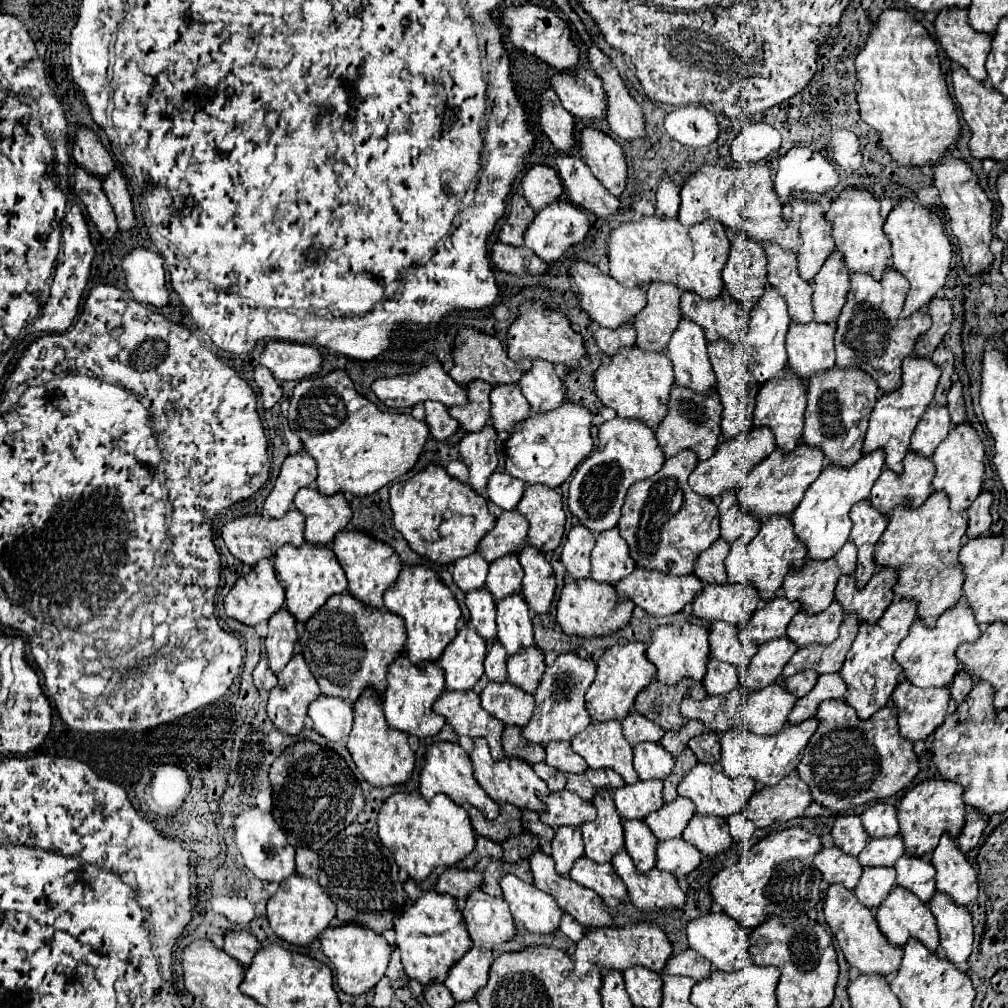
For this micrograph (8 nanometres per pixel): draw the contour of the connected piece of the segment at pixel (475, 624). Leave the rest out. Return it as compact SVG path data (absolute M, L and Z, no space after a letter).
M482 588L478 592L468 592L466 606L470 610L470 626L484 638L486 644L492 644L496 640L496 628L494 628L496 604L490 598L488 590Z

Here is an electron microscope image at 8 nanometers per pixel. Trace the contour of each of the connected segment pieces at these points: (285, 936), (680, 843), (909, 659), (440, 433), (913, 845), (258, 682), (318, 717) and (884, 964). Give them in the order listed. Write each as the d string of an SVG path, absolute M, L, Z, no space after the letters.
M294 874L268 900L268 914L266 916L268 916L270 928L274 930L274 934L280 940L294 944L294 946L308 946L320 936L320 932L324 928L330 926L332 918L336 916L336 908L334 908L334 902L326 896L326 892L322 892L322 888L316 880L302 878L302 876Z
M682 838L658 844L656 858L656 868L670 872L676 878L690 874L702 862L702 854L698 854L696 848L690 848L690 844L686 844Z
M964 602L946 610L942 618L938 618L936 628L926 628L922 620L914 620L910 634L900 642L894 658L904 668L904 678L918 688L946 688L952 684L958 674L958 660L954 656L956 648L964 642L976 642L980 636L980 628L974 620L974 614L966 608Z
M426 402L426 424L430 426L430 434L434 440L444 442L448 440L456 430L458 422L448 414L448 408L438 402Z
M926 780L912 790L908 790L898 808L900 834L906 846L908 856L926 856L932 852L942 834L956 838L964 828L964 804L962 804L962 786L946 780Z
M260 660L260 664L254 670L254 686L258 692L270 692L276 686L276 676L268 668L268 660Z
M320 696L310 704L308 716L312 718L312 728L330 742L344 740L352 730L352 706L338 698Z
M834 884L828 888L826 900L824 900L824 916L826 916L826 924L830 926L834 938L840 944L840 950L846 956L846 962L850 966L854 966L860 974L880 974L880 976L890 976L900 968L902 962L902 948L894 948L886 942L886 938L882 936L874 914L868 908L862 908L862 904L858 904L858 898L842 888L840 884Z

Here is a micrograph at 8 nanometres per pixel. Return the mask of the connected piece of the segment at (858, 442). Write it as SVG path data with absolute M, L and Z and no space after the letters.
M832 368L830 372L826 372L826 376L818 376L818 380L810 380L802 442L812 448L822 450L824 456L828 458L828 462L834 466L848 468L848 466L856 464L862 456L862 442L864 442L864 436L868 430L870 412L872 412L876 400L878 400L878 388L874 388L874 380L870 380L870 376L864 376L862 372L858 372L858 368L852 368L852 370L846 368L846 372L842 372L840 368Z

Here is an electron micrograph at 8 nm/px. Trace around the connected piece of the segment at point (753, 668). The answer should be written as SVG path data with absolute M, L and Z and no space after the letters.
M786 638L770 640L766 648L758 648L756 656L748 664L746 680L744 680L746 684L742 686L748 692L756 692L756 690L770 686L782 674L782 668L788 664L792 654L794 654L794 648L786 644Z

